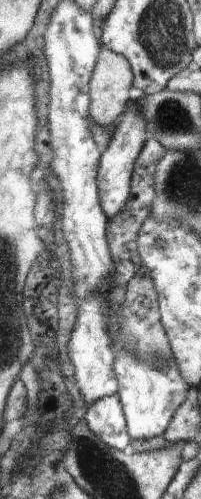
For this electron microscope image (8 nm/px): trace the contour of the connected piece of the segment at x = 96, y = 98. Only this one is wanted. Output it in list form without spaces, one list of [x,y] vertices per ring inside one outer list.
[[[101,44],[99,56],[89,81],[89,117],[103,126],[111,126],[127,111],[133,99],[133,71],[128,60]]]

